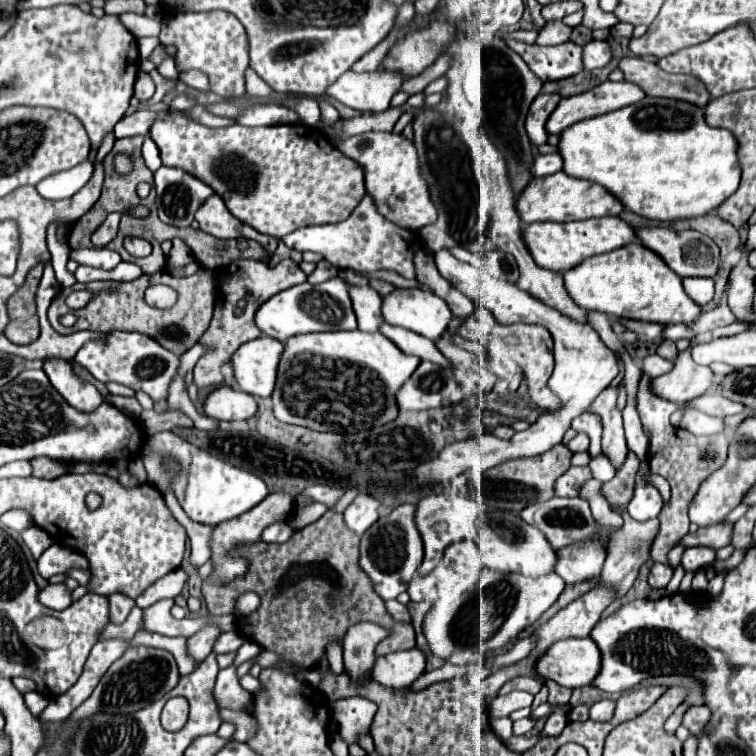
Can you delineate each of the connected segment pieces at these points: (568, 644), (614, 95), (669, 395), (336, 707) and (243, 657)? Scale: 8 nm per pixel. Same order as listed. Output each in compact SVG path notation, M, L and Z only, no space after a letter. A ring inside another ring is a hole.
M590 636L566 638L552 644L544 656L540 656L536 668L546 680L556 680L566 688L584 688L594 682L600 672L598 646Z
M626 80L622 82L604 82L584 94L562 98L556 110L552 112L546 130L550 134L560 134L568 126L594 118L598 114L606 114L610 110L618 110L622 106L636 104L644 98L646 94L636 86Z
M682 350L674 368L662 376L650 380L650 388L654 388L656 396L664 400L684 404L710 388L716 386L716 378L708 366L694 364L690 350Z
M344 698L332 704L332 716L336 718L338 732L346 744L358 744L358 740L368 734L370 724L376 714L376 704L366 698Z
M246 640L238 650L236 650L236 658L234 658L234 666L240 666L242 662L248 662L252 658L256 658L262 652L262 648L250 640Z

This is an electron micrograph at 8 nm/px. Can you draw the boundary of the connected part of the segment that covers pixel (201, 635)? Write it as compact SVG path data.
M206 626L204 630L200 630L194 636L190 636L188 638L188 656L196 664L200 664L212 652L212 646L214 646L218 634L220 634L220 630L216 626Z

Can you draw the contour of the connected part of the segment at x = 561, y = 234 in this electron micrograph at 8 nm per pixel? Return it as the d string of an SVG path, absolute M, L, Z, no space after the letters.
M606 216L606 218L590 218L580 220L580 222L564 222L564 224L554 224L554 222L536 222L530 226L524 226L524 242L534 258L534 262L546 270L554 272L568 272L570 268L578 266L590 256L604 254L616 248L622 248L630 242L636 240L634 228L624 222L622 218Z

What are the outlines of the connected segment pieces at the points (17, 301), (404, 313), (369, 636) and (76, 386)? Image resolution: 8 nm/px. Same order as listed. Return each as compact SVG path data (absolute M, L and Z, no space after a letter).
M44 264L34 266L24 284L8 298L8 316L10 322L4 330L6 338L14 344L30 344L38 338L38 316L36 316L36 304L34 304L34 290L42 278Z
M396 288L384 296L382 314L392 326L402 326L430 340L438 340L452 320L452 312L442 298L418 288Z
M360 622L346 632L342 642L344 668L352 680L366 682L366 672L374 664L374 648L386 636L388 630L372 622Z
M48 358L44 362L44 372L48 374L52 386L60 392L60 396L80 412L94 412L104 398L94 388L94 384L82 382L74 372L72 366L58 358Z

